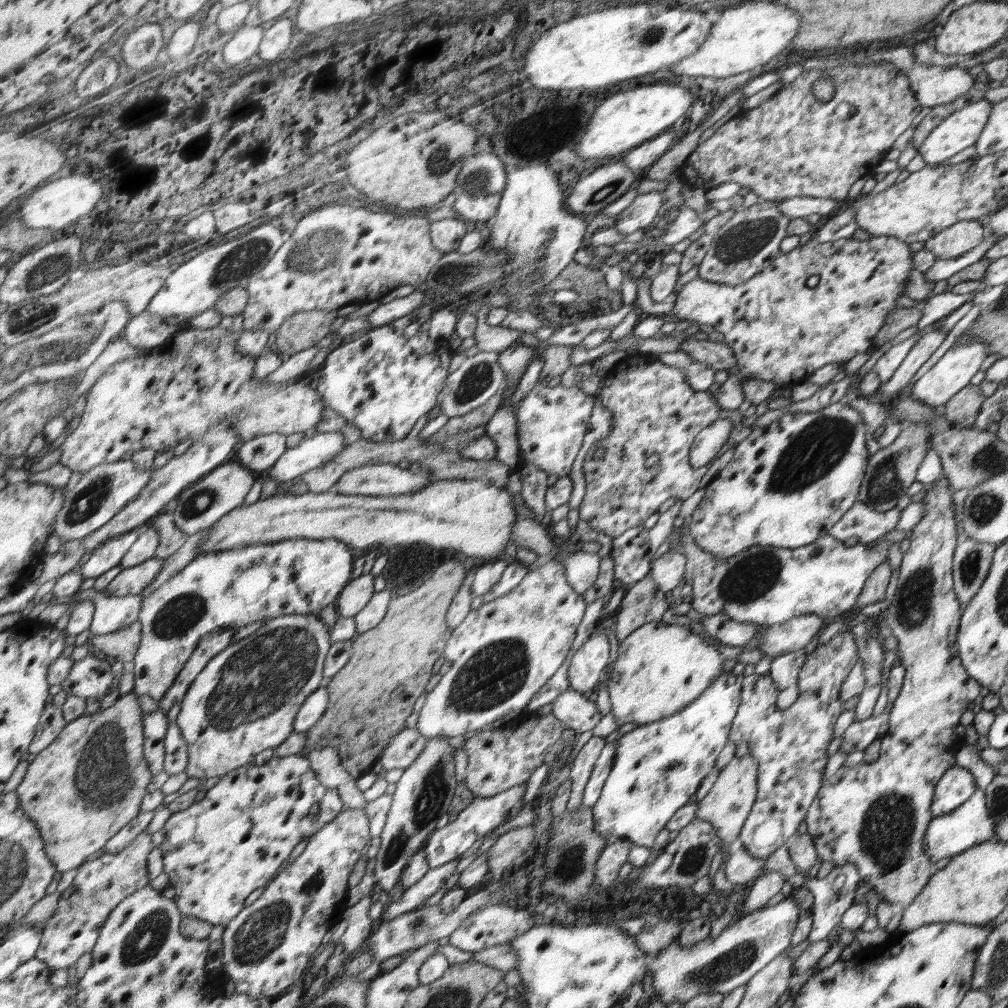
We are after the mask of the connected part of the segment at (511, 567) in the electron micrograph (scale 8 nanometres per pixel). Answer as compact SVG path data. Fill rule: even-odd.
M516 561L509 564L500 580L483 595L473 595L471 610L478 610L483 604L492 602L501 596L508 595L513 588L520 586L521 580L528 574L527 565Z

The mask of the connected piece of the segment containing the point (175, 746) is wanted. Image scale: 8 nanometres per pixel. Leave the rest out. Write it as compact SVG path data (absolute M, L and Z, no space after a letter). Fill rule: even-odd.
M172 722L166 742L165 771L170 776L187 772L190 766L190 748L184 739L182 730L177 722Z

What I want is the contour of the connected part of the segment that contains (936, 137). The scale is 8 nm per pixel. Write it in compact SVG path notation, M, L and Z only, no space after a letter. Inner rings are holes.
M987 99L973 102L947 116L917 148L928 165L952 158L981 136L993 110Z

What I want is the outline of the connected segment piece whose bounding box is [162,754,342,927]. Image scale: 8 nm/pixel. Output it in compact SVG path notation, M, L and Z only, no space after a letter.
M298 754L283 758L274 756L271 760L262 764L262 766L251 763L245 767L238 767L236 771L232 771L227 776L222 777L220 782L210 789L207 794L204 794L200 801L194 806L186 808L186 810L182 810L182 812L174 812L172 818L170 818L168 824L165 826L168 838L166 838L166 842L162 846L165 855L164 870L169 874L171 886L174 886L177 890L175 899L178 901L179 907L182 908L182 912L185 913L186 916L195 916L200 920L207 920L216 926L225 924L227 927L242 911L244 900L246 900L256 888L260 889L260 886L266 886L266 884L268 884L270 876L282 866L282 862L290 856L290 852L294 850L294 846L296 846L298 842L302 842L304 838L316 835L318 831L341 814L340 810L342 810L342 801L340 800L340 796L338 796L338 792L318 782L316 772L311 769L309 760L304 755Z

